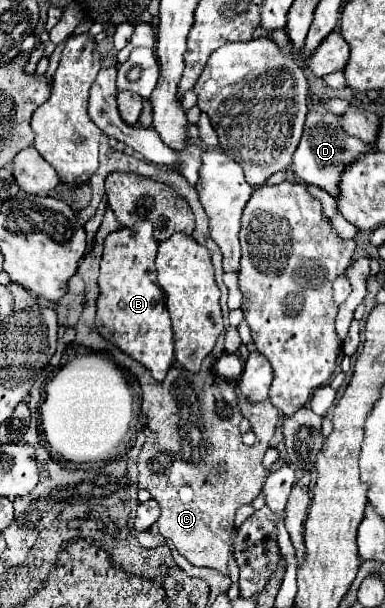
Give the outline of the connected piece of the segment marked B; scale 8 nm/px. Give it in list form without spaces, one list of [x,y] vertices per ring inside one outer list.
[[[137,221],[135,225],[121,227],[105,237],[105,249],[99,273],[101,293],[97,299],[97,329],[107,341],[111,341],[129,357],[145,365],[151,371],[151,375],[157,381],[161,381],[173,363],[173,331],[169,313],[165,309],[165,297],[155,277],[155,255],[157,255],[157,241],[153,237],[153,225],[149,221]]]

